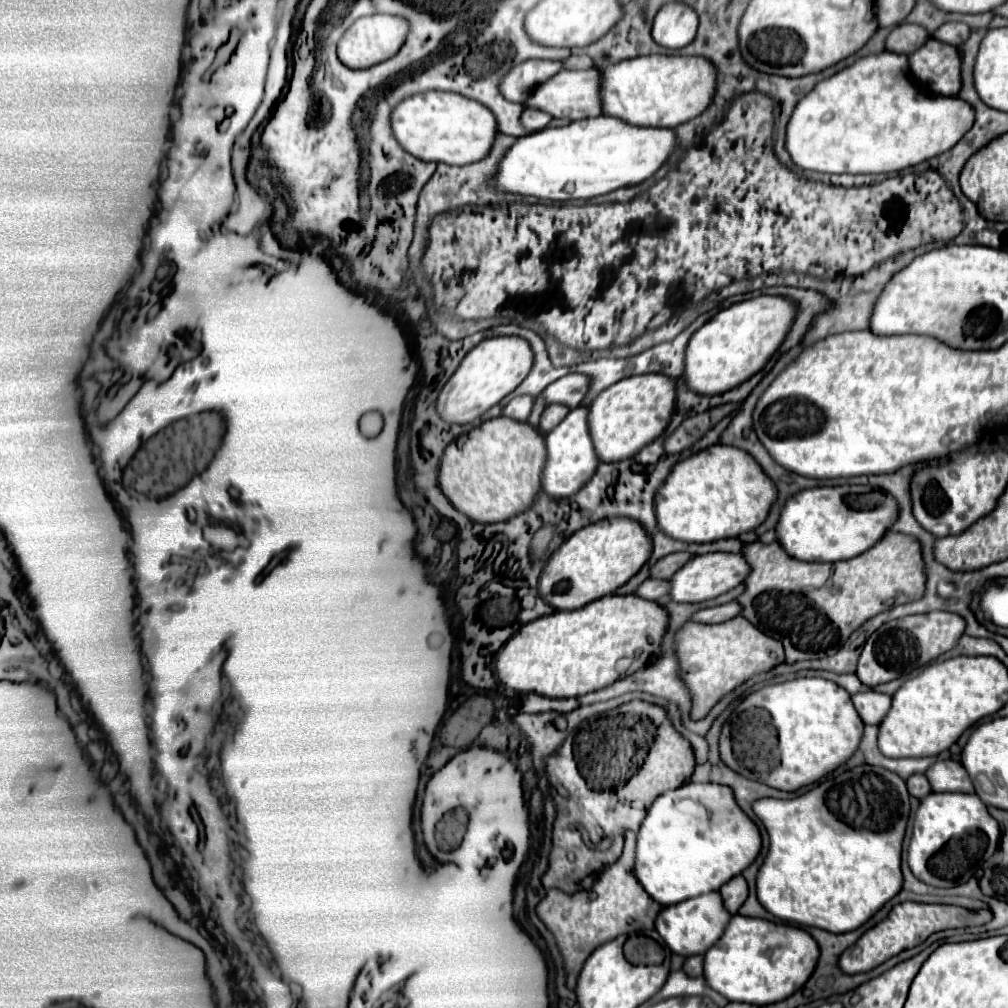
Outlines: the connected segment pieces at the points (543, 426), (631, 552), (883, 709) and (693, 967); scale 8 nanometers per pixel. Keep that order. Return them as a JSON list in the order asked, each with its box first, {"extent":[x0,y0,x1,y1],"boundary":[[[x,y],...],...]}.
[{"extent":[540,404,570,434],"boundary":[[[550,404],[550,406],[546,406],[546,410],[542,412],[542,416],[540,416],[540,432],[542,434],[548,434],[554,426],[558,426],[562,420],[564,420],[564,416],[568,414],[570,410],[566,408],[566,406],[560,406],[560,404]]]},{"extent":[540,518,650,610],"boundary":[[[608,518],[574,532],[544,564],[540,596],[554,610],[576,610],[626,584],[650,558],[650,538],[630,518]]]},{"extent":[852,690,892,724],"boundary":[[[866,690],[866,692],[854,694],[852,702],[864,724],[880,724],[886,712],[890,710],[892,698],[888,694]]]},{"extent":[682,956,702,976],"boundary":[[[688,956],[682,970],[688,976],[702,976],[702,956]]]}]

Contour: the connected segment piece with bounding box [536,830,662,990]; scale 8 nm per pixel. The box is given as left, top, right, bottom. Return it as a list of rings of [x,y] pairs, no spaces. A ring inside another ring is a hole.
[[[626,830],[622,856],[598,876],[592,890],[576,892],[568,896],[562,890],[552,888],[546,892],[544,900],[536,906],[538,918],[554,934],[556,944],[562,952],[564,970],[566,970],[566,986],[570,990],[574,990],[576,986],[582,964],[598,946],[602,946],[608,940],[618,938],[620,934],[632,934],[632,932],[654,928],[654,918],[662,906],[658,906],[658,902],[654,902],[646,894],[646,890],[638,886],[638,880],[632,874],[634,872],[634,848],[636,848],[636,834],[632,830]],[[570,920],[572,920],[572,940],[570,940]]]

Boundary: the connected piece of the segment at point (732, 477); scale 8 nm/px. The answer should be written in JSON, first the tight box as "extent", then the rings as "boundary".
{"extent":[656,444,776,542],"boundary":[[[714,444],[686,460],[680,460],[656,494],[658,528],[680,542],[716,542],[736,538],[760,526],[776,498],[772,480],[750,454],[734,446]]]}

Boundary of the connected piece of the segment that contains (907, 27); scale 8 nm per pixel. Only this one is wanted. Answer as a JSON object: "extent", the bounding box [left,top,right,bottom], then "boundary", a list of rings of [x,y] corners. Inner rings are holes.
{"extent":[886,24,928,54],"boundary":[[[898,24],[886,38],[886,50],[910,54],[928,40],[928,32],[918,24]]]}

